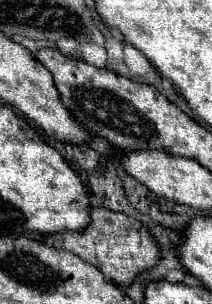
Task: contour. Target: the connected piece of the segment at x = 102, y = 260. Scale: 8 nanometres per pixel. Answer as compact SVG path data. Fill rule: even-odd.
M107 208L91 210L91 226L87 230L55 234L53 238L57 248L75 252L81 260L95 264L95 268L99 268L109 280L121 286L131 286L143 270L153 268L161 260L161 248L145 224L141 224L133 216L125 216Z

